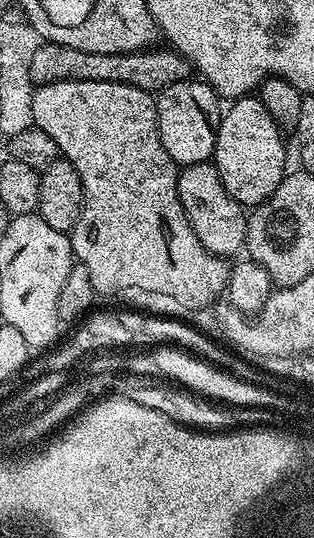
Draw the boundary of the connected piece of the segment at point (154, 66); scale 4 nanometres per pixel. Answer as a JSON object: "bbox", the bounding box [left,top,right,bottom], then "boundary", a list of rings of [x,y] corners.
{"bbox":[31,42,193,93],"boundary":[[[44,42],[33,54],[31,81],[35,85],[56,83],[62,79],[77,81],[109,81],[121,85],[133,85],[142,91],[161,93],[169,85],[181,82],[192,74],[193,68],[178,51],[166,49],[137,51],[134,55],[117,53],[85,53],[81,49],[69,49],[65,45]]]}

